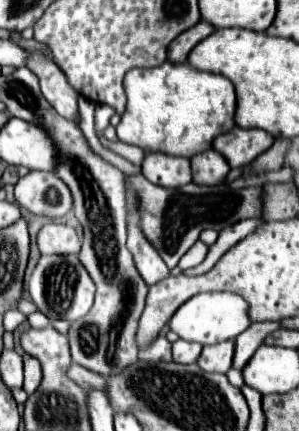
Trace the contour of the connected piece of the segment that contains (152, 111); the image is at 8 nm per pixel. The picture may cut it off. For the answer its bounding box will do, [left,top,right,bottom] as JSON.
[116,60,236,158]

